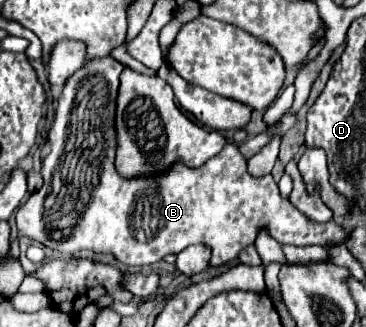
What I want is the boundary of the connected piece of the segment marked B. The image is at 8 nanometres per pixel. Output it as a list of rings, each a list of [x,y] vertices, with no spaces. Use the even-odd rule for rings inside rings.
[[[106,57],[106,59],[98,59],[98,61],[92,61],[92,63],[84,65],[84,67],[82,67],[80,71],[76,71],[76,73],[68,79],[68,83],[64,85],[64,91],[62,91],[62,95],[58,97],[58,107],[56,107],[54,123],[52,123],[52,127],[50,127],[50,131],[48,131],[48,143],[52,145],[54,155],[52,155],[52,151],[50,151],[50,155],[46,155],[46,157],[42,159],[40,175],[42,175],[42,181],[44,181],[44,183],[42,183],[42,187],[40,187],[38,191],[34,191],[34,193],[28,197],[28,201],[26,201],[26,203],[18,209],[18,213],[16,213],[16,223],[18,223],[18,233],[20,233],[20,235],[28,235],[28,237],[40,241],[42,245],[46,245],[46,247],[50,247],[50,249],[54,249],[54,251],[66,253],[66,255],[76,255],[78,251],[88,249],[88,251],[102,253],[102,255],[108,255],[108,253],[110,253],[110,255],[116,257],[116,261],[120,261],[120,263],[124,263],[124,265],[140,265],[140,267],[158,263],[158,261],[164,259],[166,255],[170,255],[170,253],[180,253],[182,249],[186,249],[188,245],[194,245],[194,243],[208,245],[208,247],[212,249],[212,265],[222,265],[222,263],[228,263],[228,261],[236,259],[240,249],[244,249],[246,245],[254,243],[254,239],[256,239],[256,235],[258,235],[258,231],[260,231],[262,227],[268,229],[268,233],[270,233],[278,243],[292,243],[292,245],[322,245],[322,247],[328,249],[328,247],[340,245],[340,243],[344,243],[344,241],[348,239],[348,233],[344,231],[344,227],[340,227],[334,219],[330,219],[330,221],[326,221],[326,223],[312,221],[312,219],[308,219],[306,215],[302,215],[296,207],[292,207],[290,201],[284,201],[284,199],[280,197],[280,193],[278,193],[278,185],[276,185],[276,181],[272,179],[272,175],[260,177],[260,179],[250,177],[250,175],[246,173],[246,159],[240,155],[238,147],[232,145],[232,143],[226,143],[226,147],[224,147],[216,157],[212,157],[204,167],[200,167],[200,169],[188,169],[188,167],[184,167],[182,163],[176,163],[168,173],[162,173],[162,175],[158,175],[158,177],[138,177],[138,179],[124,179],[124,177],[120,177],[120,175],[116,173],[116,169],[114,169],[114,149],[116,149],[114,109],[116,109],[118,77],[120,77],[122,71],[124,71],[124,65],[122,65],[122,63],[118,63],[114,57]],[[66,225],[72,227],[72,235],[70,235],[70,231],[56,231],[56,227],[62,229],[62,227],[66,227]]]

